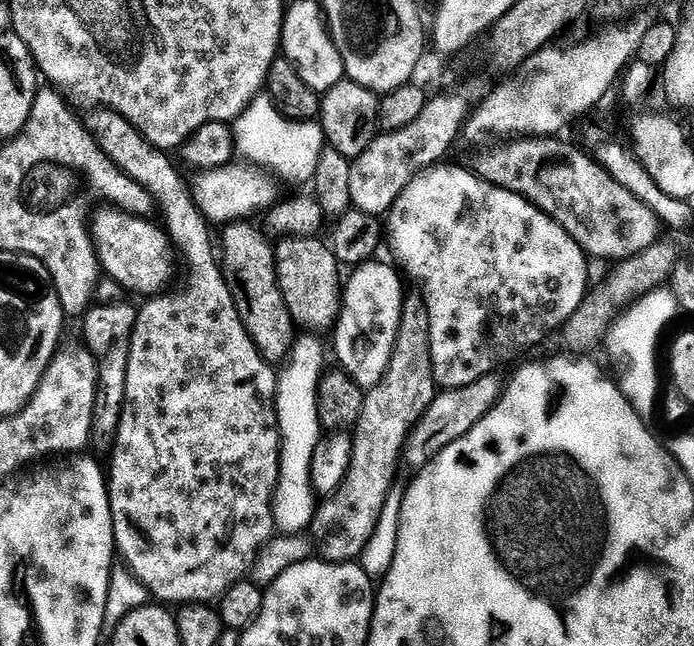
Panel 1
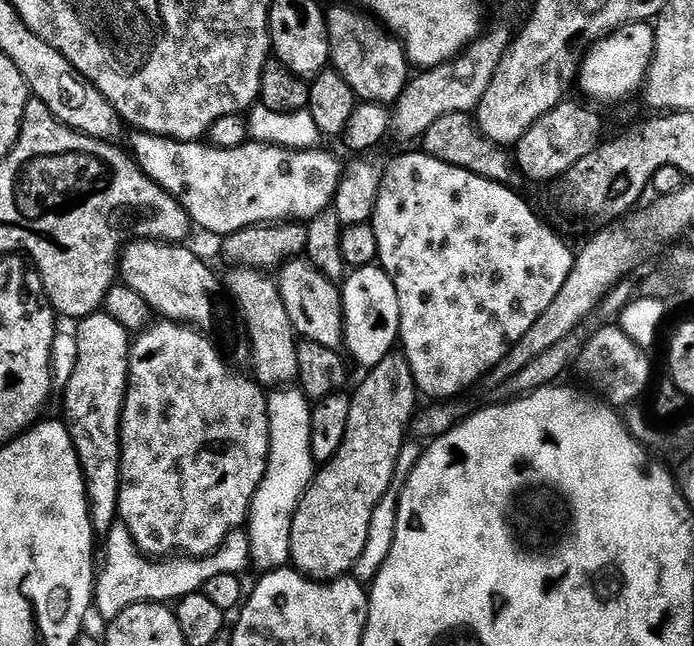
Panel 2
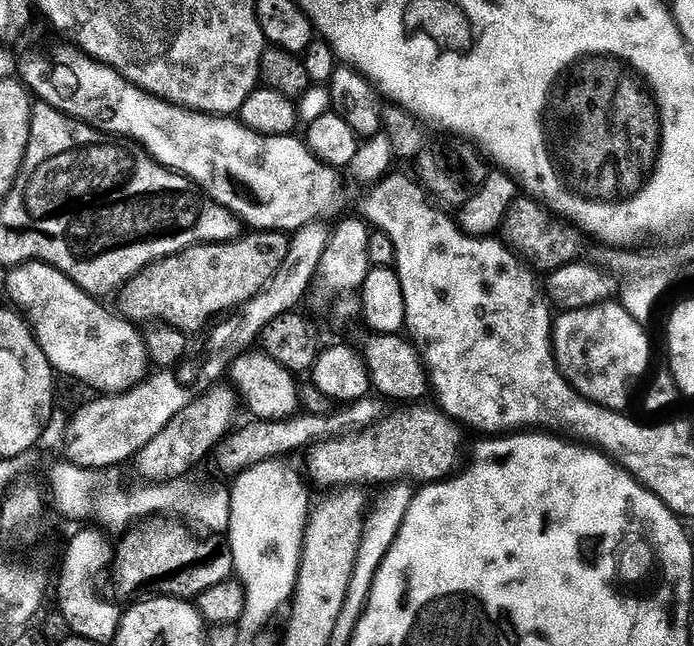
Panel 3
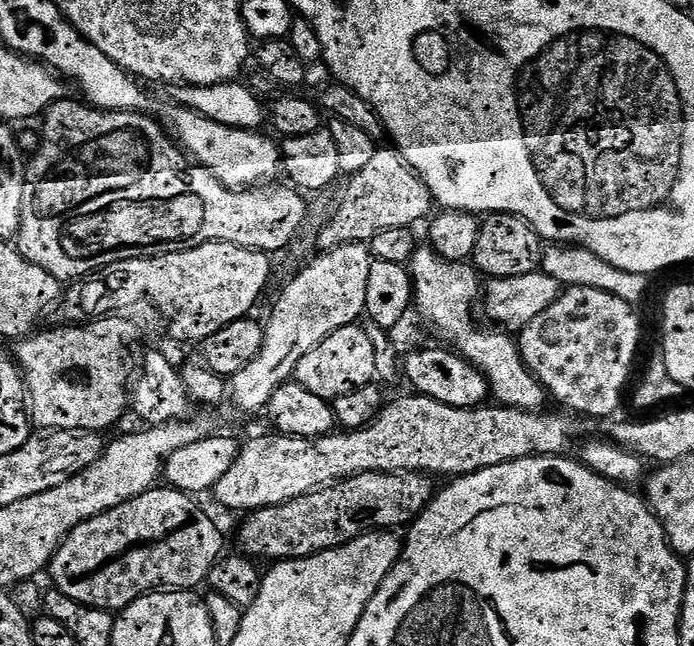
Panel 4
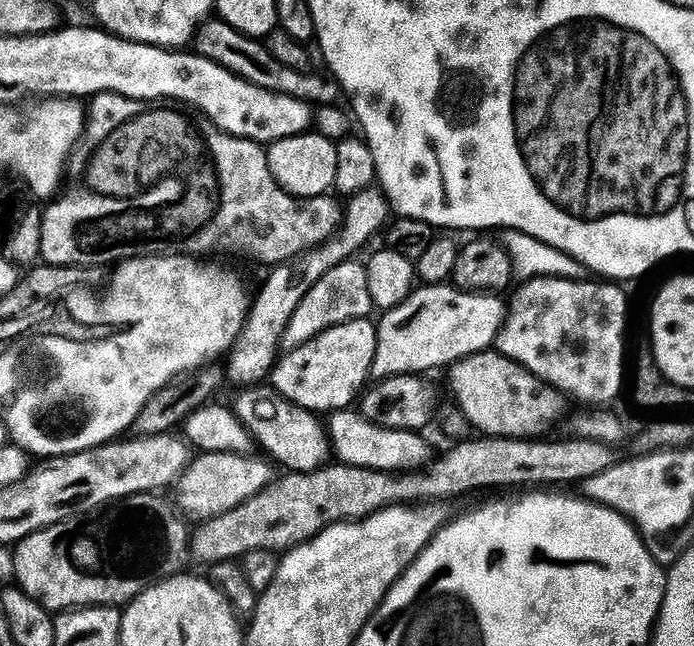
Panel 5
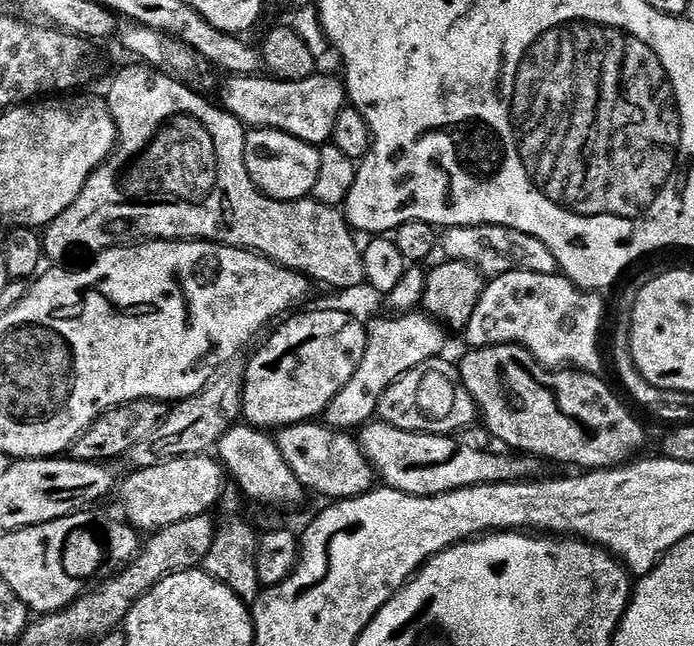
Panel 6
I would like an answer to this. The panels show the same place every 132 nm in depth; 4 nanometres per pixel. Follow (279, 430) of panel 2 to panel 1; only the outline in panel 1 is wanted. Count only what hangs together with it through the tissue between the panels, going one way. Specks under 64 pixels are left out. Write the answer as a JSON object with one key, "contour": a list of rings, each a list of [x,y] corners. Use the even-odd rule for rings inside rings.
{"contour":[[[316,336],[295,337],[286,363],[276,381],[276,417],[280,423],[280,477],[272,499],[272,513],[281,533],[305,533],[312,527],[318,507],[317,493],[312,491],[312,459],[322,439],[318,418],[318,386],[326,371],[324,344]]]}

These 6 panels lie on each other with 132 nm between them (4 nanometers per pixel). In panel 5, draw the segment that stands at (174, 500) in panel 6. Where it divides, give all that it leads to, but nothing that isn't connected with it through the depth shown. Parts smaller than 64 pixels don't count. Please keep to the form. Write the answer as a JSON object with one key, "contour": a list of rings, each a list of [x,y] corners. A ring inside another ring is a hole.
{"contour":[[[205,452],[197,455],[174,485],[177,506],[185,512],[185,517],[193,516],[196,522],[213,520],[242,506],[242,502],[257,496],[274,480],[273,465],[264,460],[259,460],[256,454]]]}

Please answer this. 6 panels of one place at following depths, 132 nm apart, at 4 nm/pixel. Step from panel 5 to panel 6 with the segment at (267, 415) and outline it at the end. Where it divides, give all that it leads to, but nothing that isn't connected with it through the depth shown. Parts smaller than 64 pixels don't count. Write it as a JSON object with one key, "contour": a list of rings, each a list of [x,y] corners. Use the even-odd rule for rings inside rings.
{"contour":[[[305,422],[279,429],[274,439],[297,480],[307,491],[314,491],[326,497],[326,500],[335,502],[362,496],[375,485],[376,475],[372,464],[351,433],[331,428],[322,422]]]}

